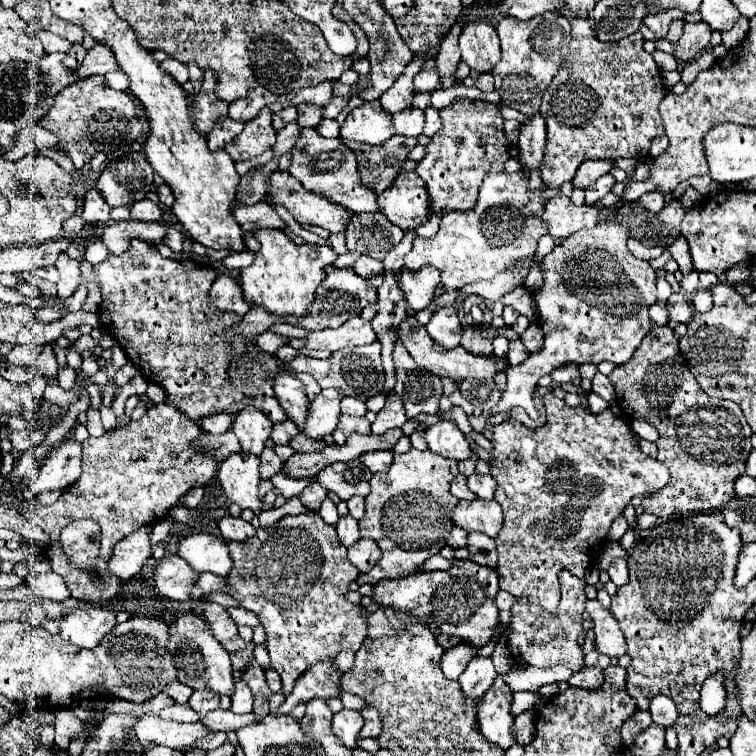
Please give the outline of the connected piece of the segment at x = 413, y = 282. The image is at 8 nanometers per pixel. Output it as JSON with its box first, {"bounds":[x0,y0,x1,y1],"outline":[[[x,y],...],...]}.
{"bounds":[399,268,441,312],"outline":[[[403,268],[403,272],[399,272],[399,286],[405,294],[407,306],[415,312],[425,310],[429,306],[439,282],[441,276],[435,268],[421,268],[419,272]]]}

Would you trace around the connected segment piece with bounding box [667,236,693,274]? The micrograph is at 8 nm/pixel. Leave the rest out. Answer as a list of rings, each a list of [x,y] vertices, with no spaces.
[[[679,236],[675,240],[675,244],[671,244],[671,248],[667,248],[673,256],[673,260],[679,264],[679,270],[683,274],[689,274],[693,270],[693,262],[691,262],[691,254],[689,254],[689,246],[687,246],[687,240],[683,236]]]

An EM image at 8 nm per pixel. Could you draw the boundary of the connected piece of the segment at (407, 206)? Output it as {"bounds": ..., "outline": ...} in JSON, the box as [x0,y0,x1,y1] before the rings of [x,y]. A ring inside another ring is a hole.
{"bounds":[377,160,429,230],"outline":[[[407,160],[403,164],[395,184],[377,194],[377,204],[401,230],[417,228],[429,218],[429,196],[423,180],[415,172],[415,162]]]}

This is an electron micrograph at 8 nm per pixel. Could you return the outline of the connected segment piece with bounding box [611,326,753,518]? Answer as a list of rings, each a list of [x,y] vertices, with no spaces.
[[[653,326],[651,332],[643,338],[639,348],[635,350],[633,358],[627,364],[621,364],[613,370],[611,382],[615,386],[615,394],[619,398],[617,404],[623,410],[623,414],[631,420],[645,420],[653,424],[659,432],[659,454],[657,458],[667,464],[671,478],[669,482],[655,492],[653,496],[647,496],[641,500],[641,506],[645,512],[655,514],[657,518],[679,518],[679,516],[693,516],[693,514],[705,514],[705,510],[715,510],[725,500],[731,500],[735,496],[733,482],[745,474],[745,460],[751,452],[751,428],[741,412],[741,408],[731,400],[719,400],[709,398],[697,384],[695,376],[691,376],[689,368],[685,366],[685,360],[679,352],[679,338],[669,326]]]

